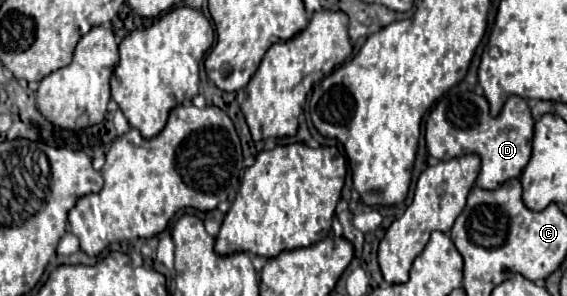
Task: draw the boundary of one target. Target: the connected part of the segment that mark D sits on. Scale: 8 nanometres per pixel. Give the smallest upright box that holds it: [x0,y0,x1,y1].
[425,90,533,190]

